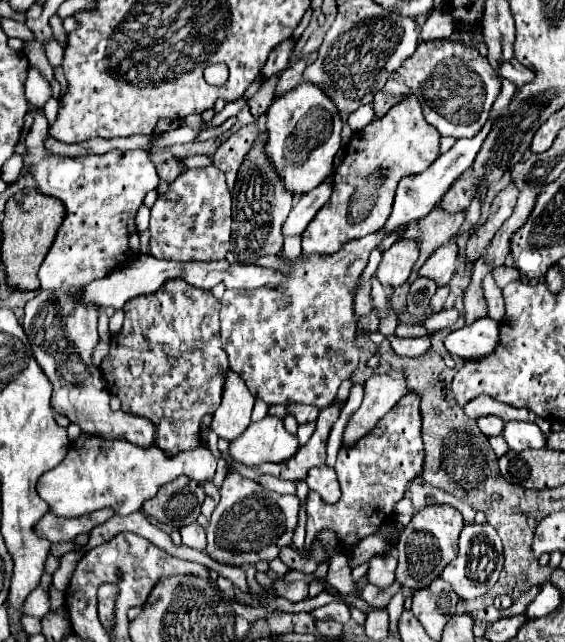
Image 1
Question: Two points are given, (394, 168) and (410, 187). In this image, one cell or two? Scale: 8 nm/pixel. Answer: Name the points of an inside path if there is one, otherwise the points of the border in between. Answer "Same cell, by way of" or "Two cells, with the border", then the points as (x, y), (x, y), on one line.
Two cells, with the border (378, 233), (381, 228), (384, 228), (391, 215), (399, 182), (406, 177), (424, 172), (442, 153)

